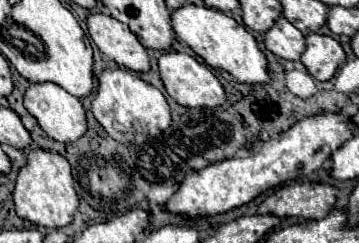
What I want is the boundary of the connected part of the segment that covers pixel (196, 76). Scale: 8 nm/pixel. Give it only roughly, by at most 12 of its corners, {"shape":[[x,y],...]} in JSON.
{"shape":[[188,54],[158,60],[166,92],[180,106],[226,102],[216,74]]}

